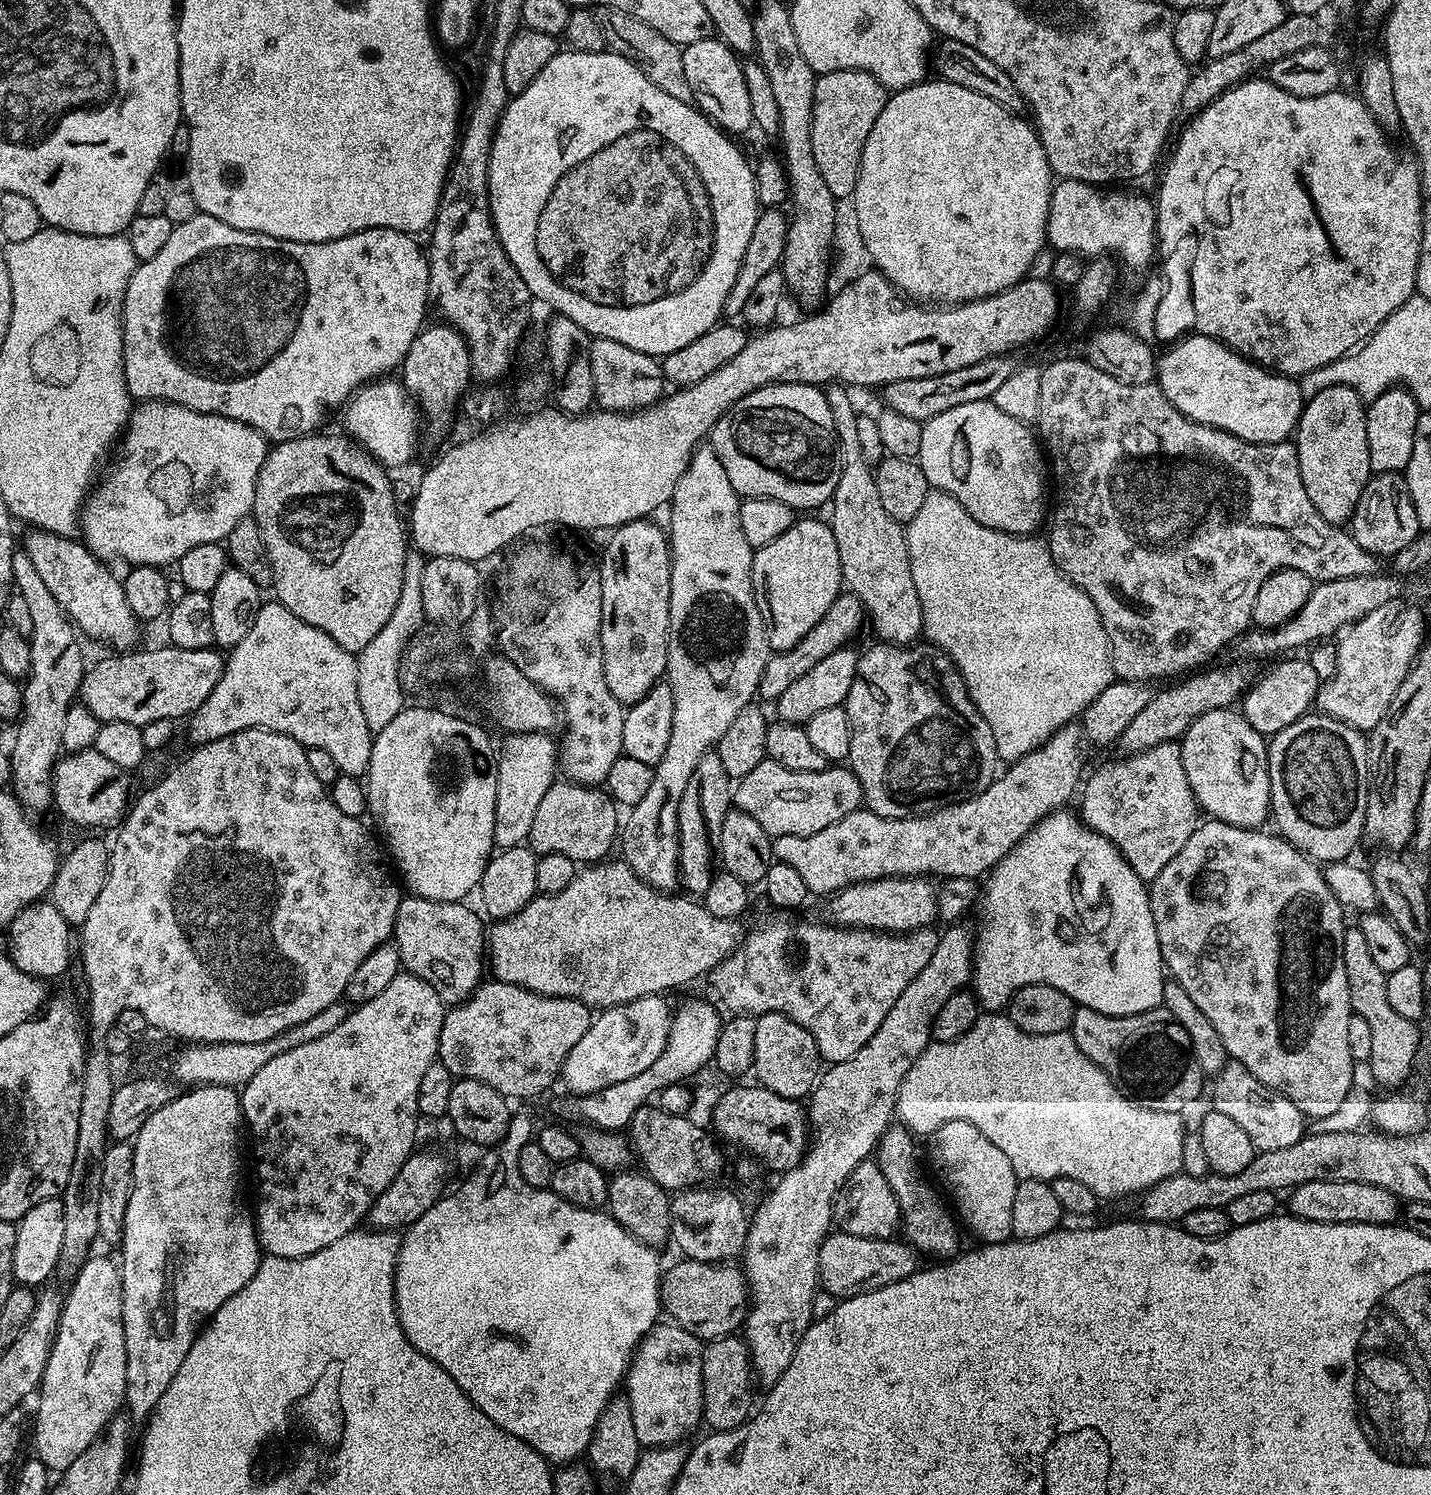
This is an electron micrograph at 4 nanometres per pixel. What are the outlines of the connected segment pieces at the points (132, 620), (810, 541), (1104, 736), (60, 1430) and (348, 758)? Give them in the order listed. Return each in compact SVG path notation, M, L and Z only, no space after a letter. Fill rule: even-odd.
M28 530L22 550L34 562L39 577L60 604L68 619L85 637L109 644L112 650L132 650L137 647L141 621L126 602L124 585L119 575L111 572L109 565L99 560L79 539L55 536L52 532Z
M800 518L790 526L790 530L786 530L786 534L781 534L774 538L774 542L755 549L752 557L752 585L758 610L766 626L769 649L778 653L798 646L798 642L802 642L802 638L806 638L806 634L814 630L818 618L822 618L822 614L830 610L830 602L834 602L834 598L842 592L838 542L834 542L831 527L825 521L823 524L820 520Z
M1120 680L1119 682L1114 682L1110 686L1106 686L1106 690L1102 690L1102 694L1098 694L1098 698L1095 702L1093 702L1090 707L1084 709L1082 713L1084 728L1080 725L1080 722L1073 722L1066 725L1064 728L1058 729L1045 744L1041 744L1040 747L1035 748L1032 752L1027 752L1022 759L1009 763L1007 767L1005 767L1008 769L1006 769L1005 772L1003 769L1003 771L993 779L992 784L986 790L982 790L977 796L971 796L969 800L964 800L960 804L947 804L944 808L937 808L934 812L927 812L925 816L907 816L901 820L882 818L878 814L874 814L867 810L857 810L850 814L846 814L846 818L838 818L838 822L834 822L834 826L826 826L826 830L818 830L818 834L810 834L809 836L786 834L785 836L775 837L772 842L773 857L775 857L779 863L791 866L791 868L802 877L802 882L806 882L809 893L816 895L817 892L821 898L827 897L829 894L840 892L843 888L849 888L851 884L861 884L867 880L881 880L887 876L924 876L927 874L932 878L937 878L936 876L940 876L939 878L947 878L950 876L983 877L985 874L992 871L993 866L995 866L1003 856L1010 854L1010 850L1013 846L1017 844L1027 832L1031 832L1032 827L1036 825L1039 820L1046 818L1051 812L1061 811L1061 809L1067 805L1064 803L1066 803L1072 795L1072 799L1077 795L1078 785L1082 780L1080 771L1084 768L1084 747L1086 747L1087 744L1108 744L1111 740L1112 743L1119 741L1122 730L1126 730L1126 726L1130 726L1130 718L1134 718L1134 714L1138 714L1138 710L1142 710L1142 706L1146 706L1150 692L1149 689L1146 690L1144 688L1147 687L1145 687L1143 683L1133 682L1131 680Z
M93 1254L80 1267L78 1274L71 1277L70 1284L72 1284L72 1289L69 1290L68 1296L66 1292L62 1300L60 1325L56 1327L56 1336L52 1340L50 1358L46 1362L44 1377L38 1389L40 1405L36 1408L36 1452L34 1452L34 1456L56 1474L63 1473L64 1469L70 1466L70 1462L74 1462L74 1458L78 1458L78 1454L82 1454L82 1450L86 1450L86 1446L90 1446L90 1442L94 1442L94 1438L98 1438L98 1434L106 1427L109 1420L121 1411L126 1390L126 1338L124 1337L124 1319L122 1318L122 1278L117 1261L113 1257L111 1260L108 1256Z
M261 603L254 626L250 626L250 634L227 653L218 686L210 690L210 698L206 698L187 721L191 743L196 746L209 744L211 740L226 738L242 730L265 728L294 738L306 749L326 750L326 754L338 762L338 770L343 775L363 777L368 770L374 734L370 726L366 726L358 702L356 656L342 650L342 646L338 646L330 634L318 630L318 626L310 626L310 622L302 622L298 614L290 614L286 606L271 603Z

